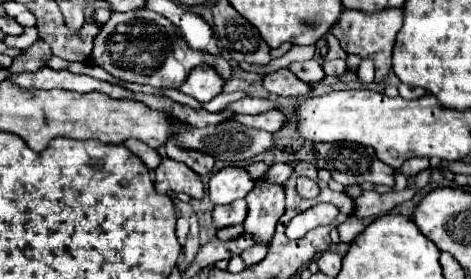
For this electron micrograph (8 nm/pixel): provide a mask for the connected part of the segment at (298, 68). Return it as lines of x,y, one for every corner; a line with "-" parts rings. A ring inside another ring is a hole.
311,59
311,61
301,61
301,63
291,63
289,65
289,71
295,75
295,77
299,77
301,81
305,81
305,83
309,83
309,81
319,81
319,79
323,79
323,69
321,69
321,63
319,61
315,61
315,59

